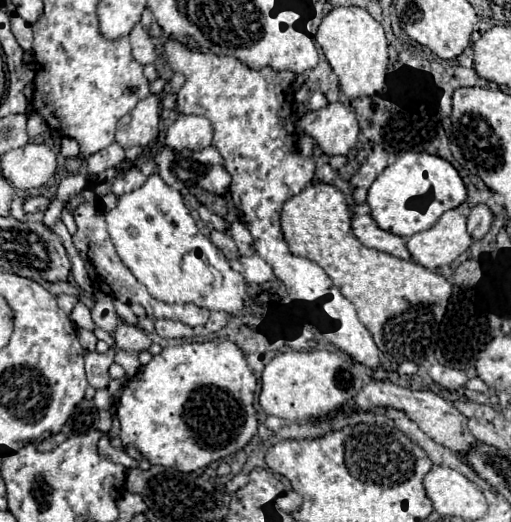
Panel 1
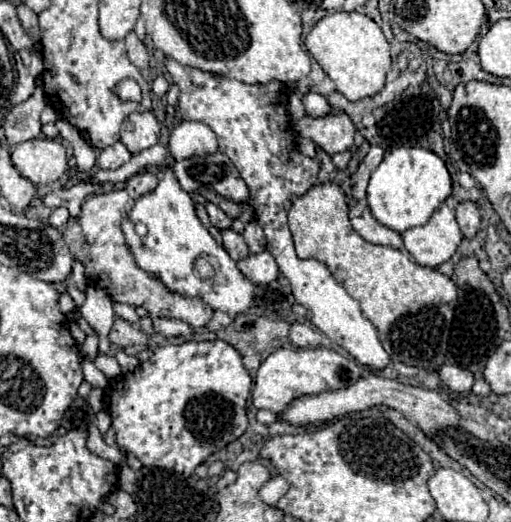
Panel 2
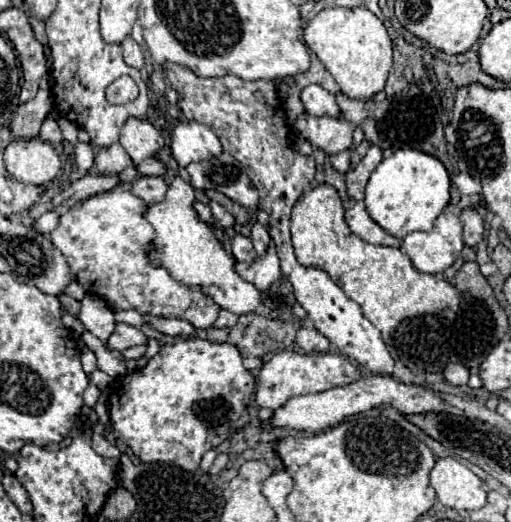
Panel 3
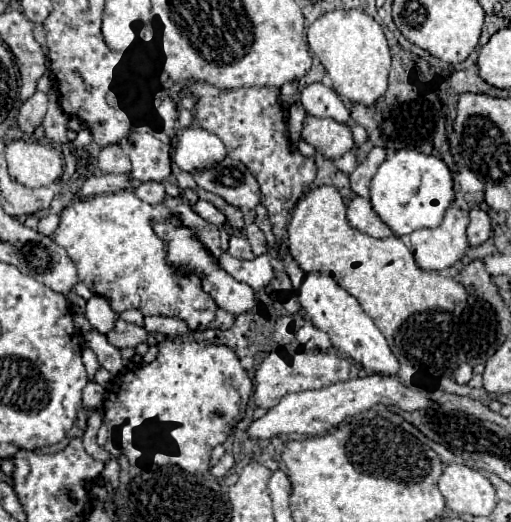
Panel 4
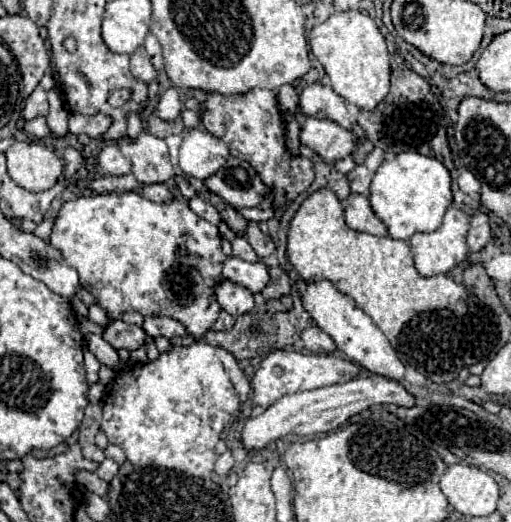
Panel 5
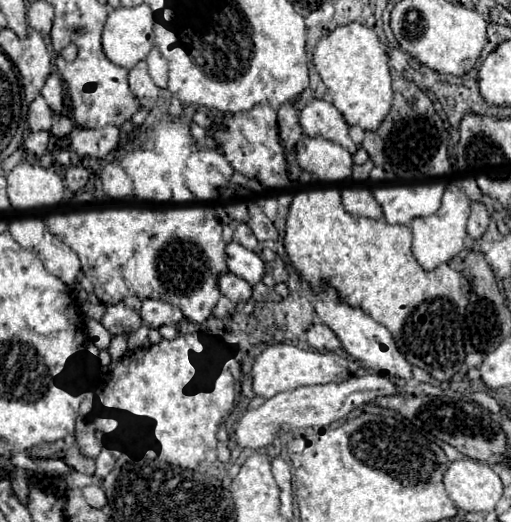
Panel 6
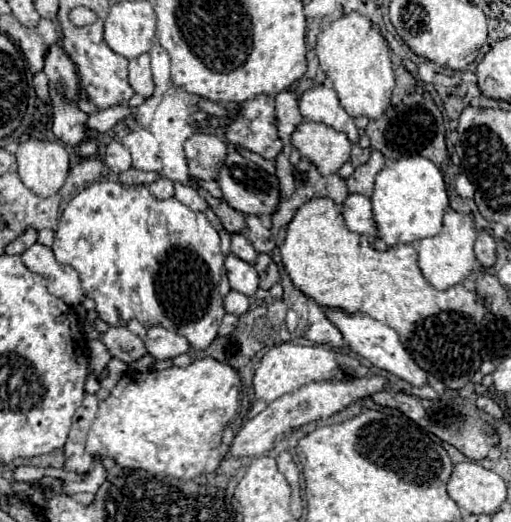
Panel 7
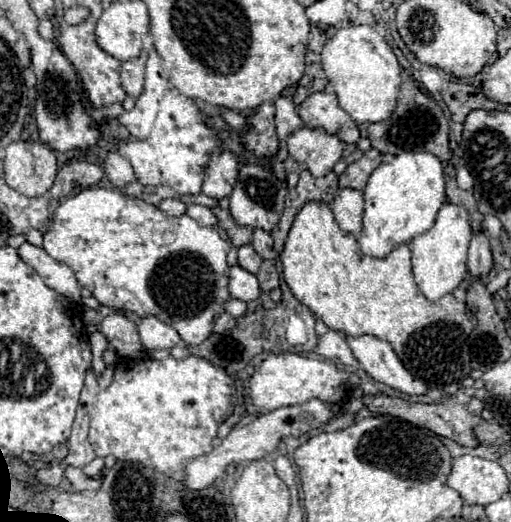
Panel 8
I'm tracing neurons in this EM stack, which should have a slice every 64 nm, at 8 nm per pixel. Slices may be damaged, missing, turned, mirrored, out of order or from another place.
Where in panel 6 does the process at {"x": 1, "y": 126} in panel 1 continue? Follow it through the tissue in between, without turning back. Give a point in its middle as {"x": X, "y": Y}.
{"x": 40, "y": 116}

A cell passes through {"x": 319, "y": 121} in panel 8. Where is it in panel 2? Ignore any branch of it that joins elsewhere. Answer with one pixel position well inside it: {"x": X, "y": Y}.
{"x": 316, "y": 104}

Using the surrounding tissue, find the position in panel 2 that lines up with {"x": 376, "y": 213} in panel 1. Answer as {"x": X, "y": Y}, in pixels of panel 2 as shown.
{"x": 374, "y": 206}

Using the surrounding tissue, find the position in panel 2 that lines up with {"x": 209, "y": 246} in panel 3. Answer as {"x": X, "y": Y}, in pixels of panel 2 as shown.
{"x": 201, "y": 246}

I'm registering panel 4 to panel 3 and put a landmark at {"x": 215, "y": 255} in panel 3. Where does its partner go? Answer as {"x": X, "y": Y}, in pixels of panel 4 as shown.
{"x": 207, "y": 254}

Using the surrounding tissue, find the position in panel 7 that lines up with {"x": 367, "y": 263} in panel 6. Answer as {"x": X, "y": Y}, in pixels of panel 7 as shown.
{"x": 369, "y": 270}

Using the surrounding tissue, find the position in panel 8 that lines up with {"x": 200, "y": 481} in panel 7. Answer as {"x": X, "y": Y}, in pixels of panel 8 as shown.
{"x": 195, "y": 477}

